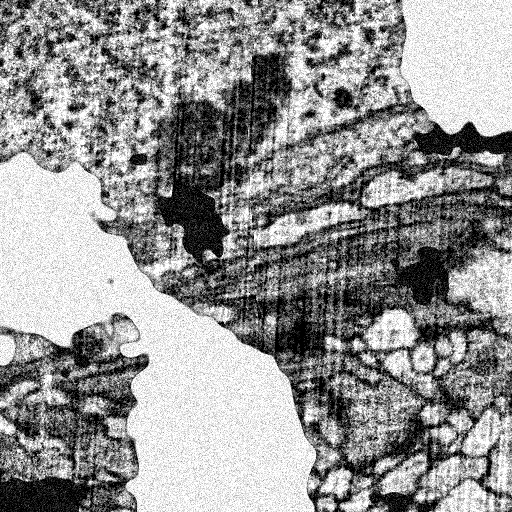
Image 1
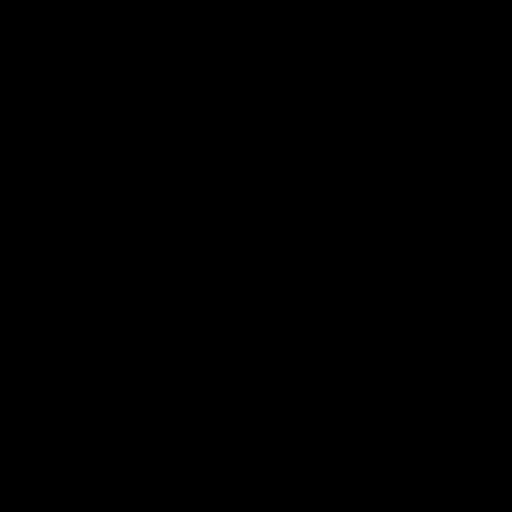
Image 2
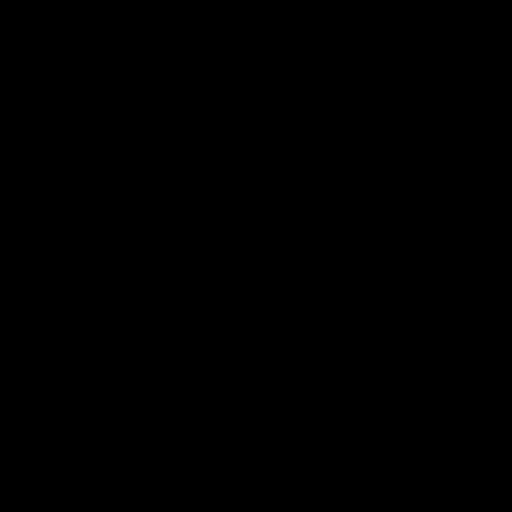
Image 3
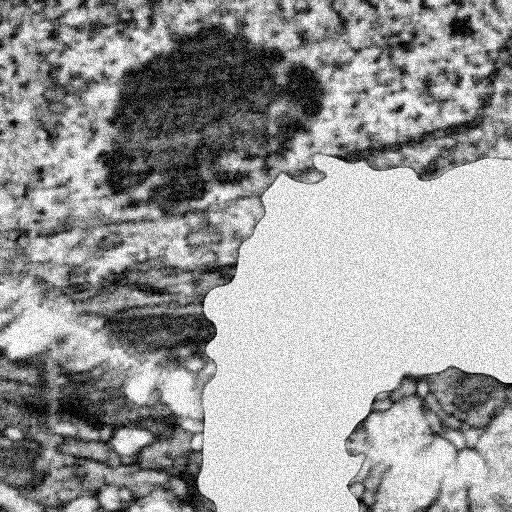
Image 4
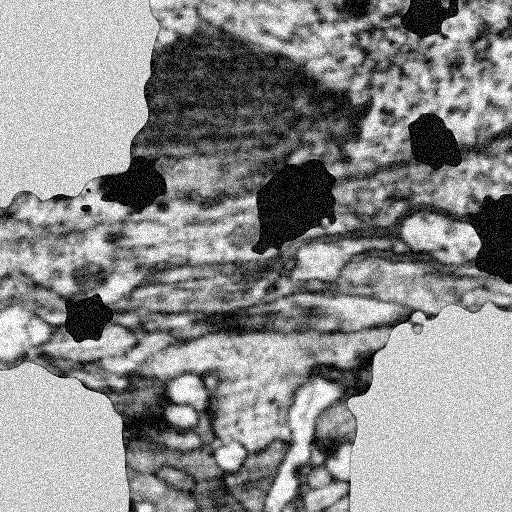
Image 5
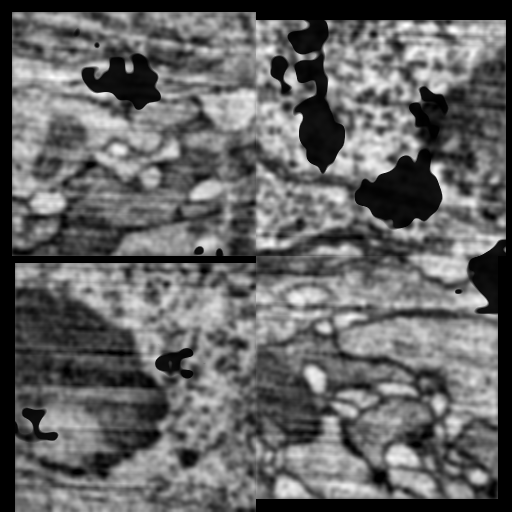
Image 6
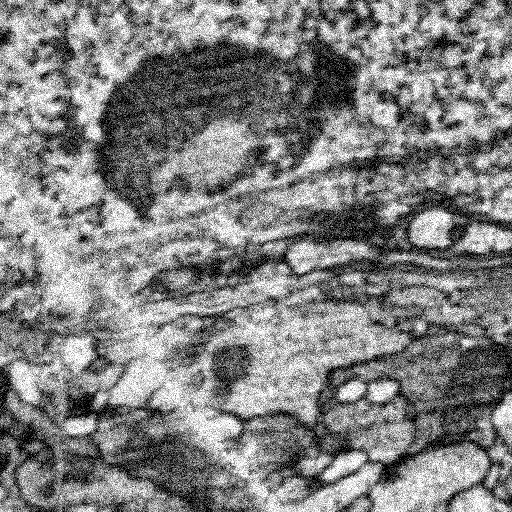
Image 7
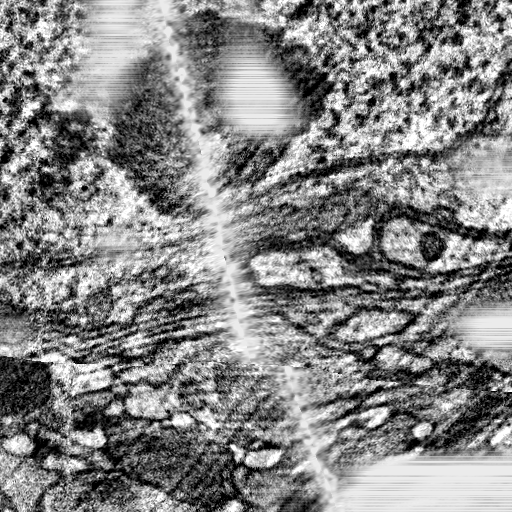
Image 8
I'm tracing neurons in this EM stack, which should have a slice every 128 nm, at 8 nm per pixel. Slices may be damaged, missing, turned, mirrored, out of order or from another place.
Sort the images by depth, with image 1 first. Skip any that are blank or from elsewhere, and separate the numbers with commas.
1, 4, 5, 6, 7, 8

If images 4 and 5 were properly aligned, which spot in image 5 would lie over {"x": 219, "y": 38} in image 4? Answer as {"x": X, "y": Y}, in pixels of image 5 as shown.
{"x": 209, "y": 46}

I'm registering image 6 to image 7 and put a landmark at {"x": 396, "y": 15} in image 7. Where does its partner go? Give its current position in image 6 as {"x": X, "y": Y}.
{"x": 377, "y": 60}

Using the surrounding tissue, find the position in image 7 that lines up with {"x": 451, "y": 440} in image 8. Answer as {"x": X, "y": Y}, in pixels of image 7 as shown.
{"x": 445, "y": 431}

